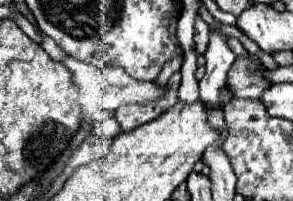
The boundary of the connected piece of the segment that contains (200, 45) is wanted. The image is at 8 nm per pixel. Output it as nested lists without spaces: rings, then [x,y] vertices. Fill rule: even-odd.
[[[201,18],[195,22],[195,38],[193,40],[195,40],[195,52],[197,52],[197,56],[205,54],[205,48],[209,44],[209,26]]]

